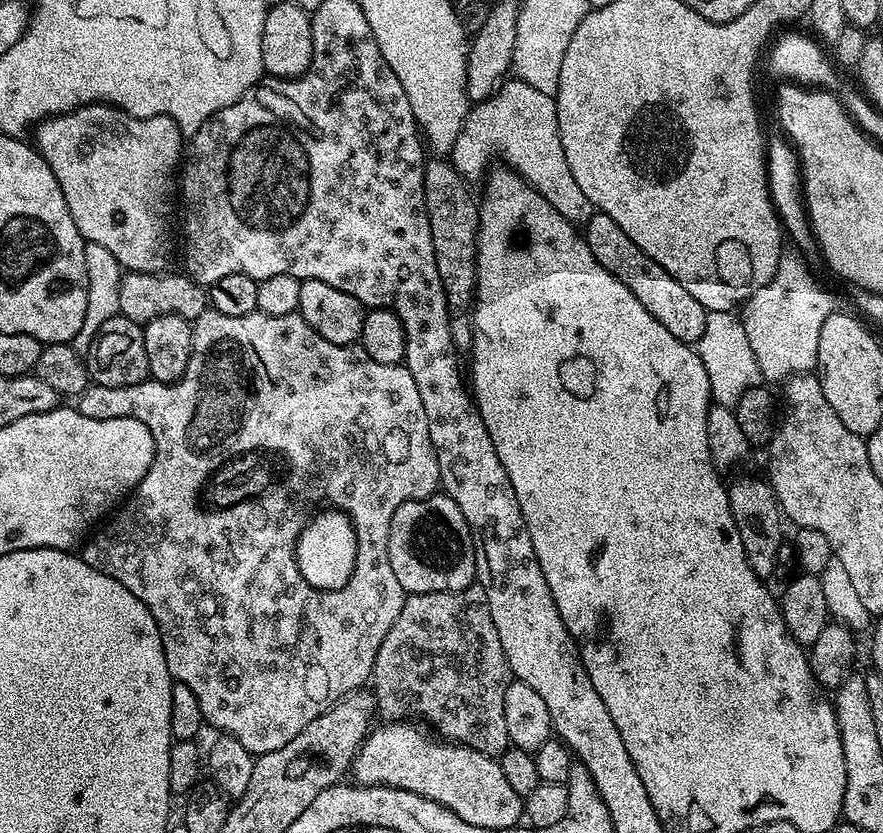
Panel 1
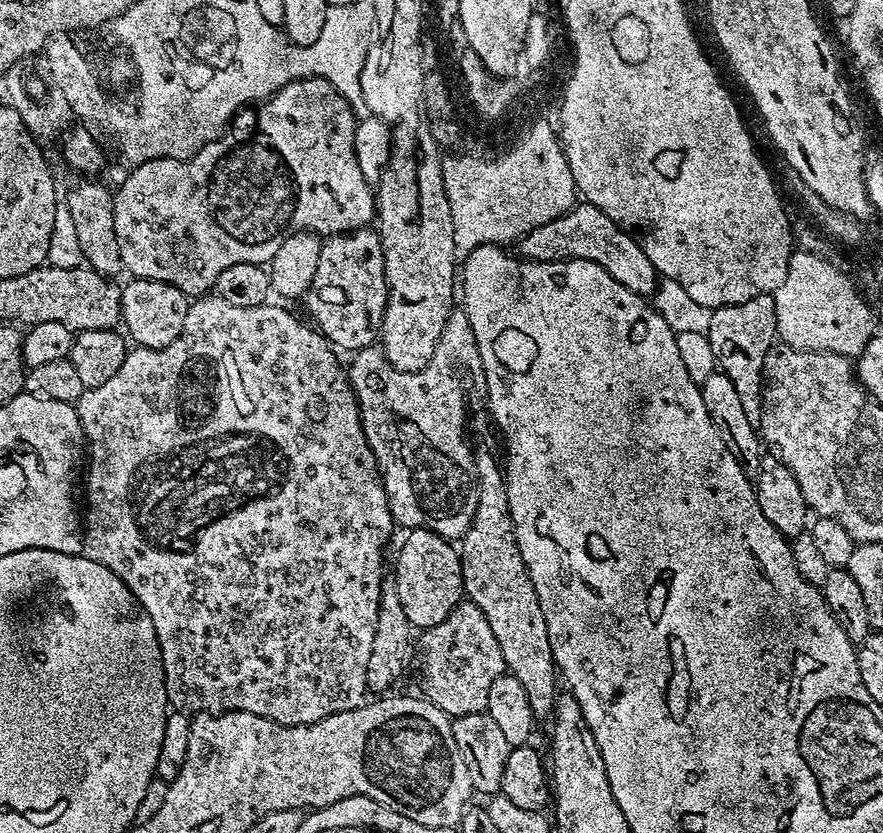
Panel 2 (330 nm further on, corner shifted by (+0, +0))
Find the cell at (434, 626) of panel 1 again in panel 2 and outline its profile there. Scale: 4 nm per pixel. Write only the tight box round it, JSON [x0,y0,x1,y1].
[414,602,506,718]

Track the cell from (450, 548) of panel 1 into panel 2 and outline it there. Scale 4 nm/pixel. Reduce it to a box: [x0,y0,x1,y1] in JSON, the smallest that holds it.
[394,527,464,630]

